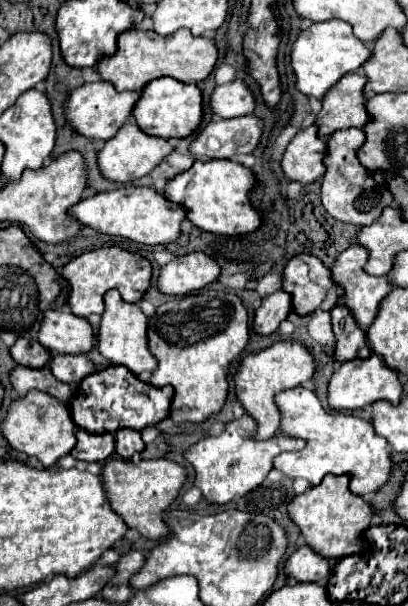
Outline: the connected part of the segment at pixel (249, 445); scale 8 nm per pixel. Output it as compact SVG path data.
M244 415L242 419L234 419L226 425L224 433L218 437L206 437L192 445L184 457L194 465L196 479L194 485L202 489L204 497L212 503L228 503L236 497L244 497L248 491L252 491L256 485L260 485L270 469L274 467L274 457L278 457L282 451L300 451L304 449L306 441L286 435L276 435L268 441L254 439L256 435L256 421L250 415Z

